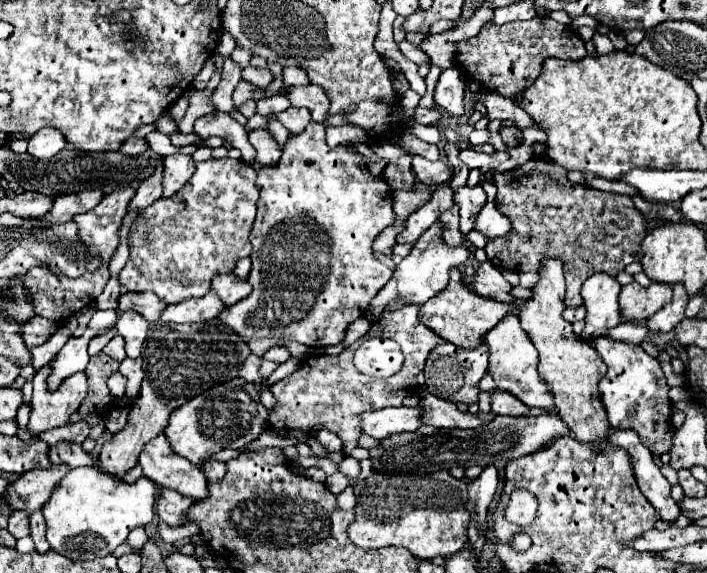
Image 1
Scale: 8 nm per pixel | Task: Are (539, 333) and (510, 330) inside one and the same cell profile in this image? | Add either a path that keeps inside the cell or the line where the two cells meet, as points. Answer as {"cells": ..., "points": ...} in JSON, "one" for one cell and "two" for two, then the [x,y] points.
{"cells":"two","points":[[517,315],[522,329],[528,334],[528,337],[530,337],[539,353],[537,370],[541,380],[547,387]]}

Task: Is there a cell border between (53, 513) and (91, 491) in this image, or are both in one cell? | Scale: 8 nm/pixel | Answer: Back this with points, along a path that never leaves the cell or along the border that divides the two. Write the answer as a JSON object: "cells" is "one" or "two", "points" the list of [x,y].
{"cells":"one","points":[[73,500]]}

